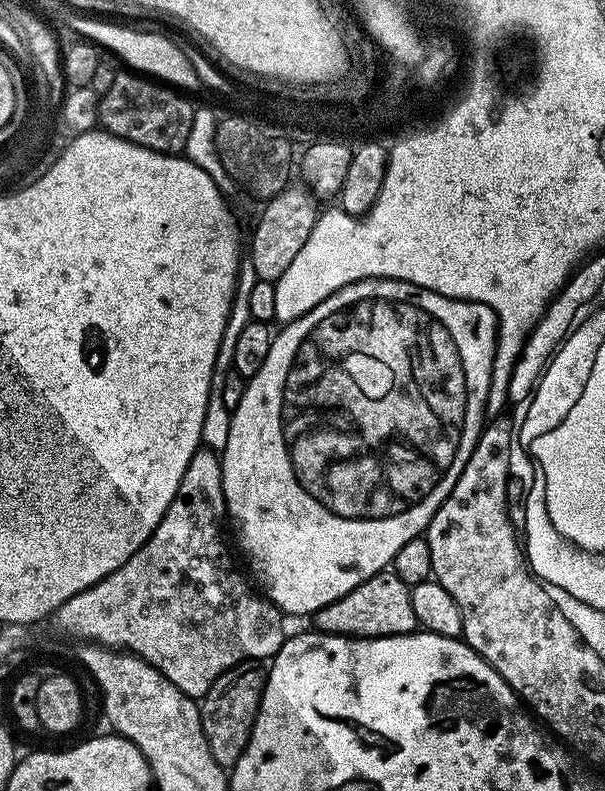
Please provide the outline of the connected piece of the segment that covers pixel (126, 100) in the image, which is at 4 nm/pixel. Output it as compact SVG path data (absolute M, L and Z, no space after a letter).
M131 70L123 71L115 73L113 86L99 97L99 127L111 136L129 140L132 144L155 152L183 153L192 125L193 105L188 105L184 101L187 99L171 86Z

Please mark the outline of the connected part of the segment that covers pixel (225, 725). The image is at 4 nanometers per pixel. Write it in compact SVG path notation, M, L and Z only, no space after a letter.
M259 663L237 664L235 668L222 673L199 701L202 730L206 734L210 754L214 754L214 762L225 770L231 770L236 765L250 742L252 727L262 702L265 679L265 669Z

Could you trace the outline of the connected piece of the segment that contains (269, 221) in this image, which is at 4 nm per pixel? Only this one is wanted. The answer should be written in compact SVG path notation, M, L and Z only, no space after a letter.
M284 190L263 205L264 213L261 214L260 221L252 232L250 267L256 280L275 284L282 278L282 274L286 274L286 269L290 266L290 262L294 262L298 250L306 246L306 238L312 233L317 213L307 208L309 197L304 196L295 196L290 190Z

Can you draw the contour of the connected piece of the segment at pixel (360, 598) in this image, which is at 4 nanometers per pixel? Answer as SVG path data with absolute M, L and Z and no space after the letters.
M391 570L380 572L366 582L354 586L350 594L322 606L314 613L315 631L326 632L329 636L407 636L417 631L416 615L412 606L412 593Z

